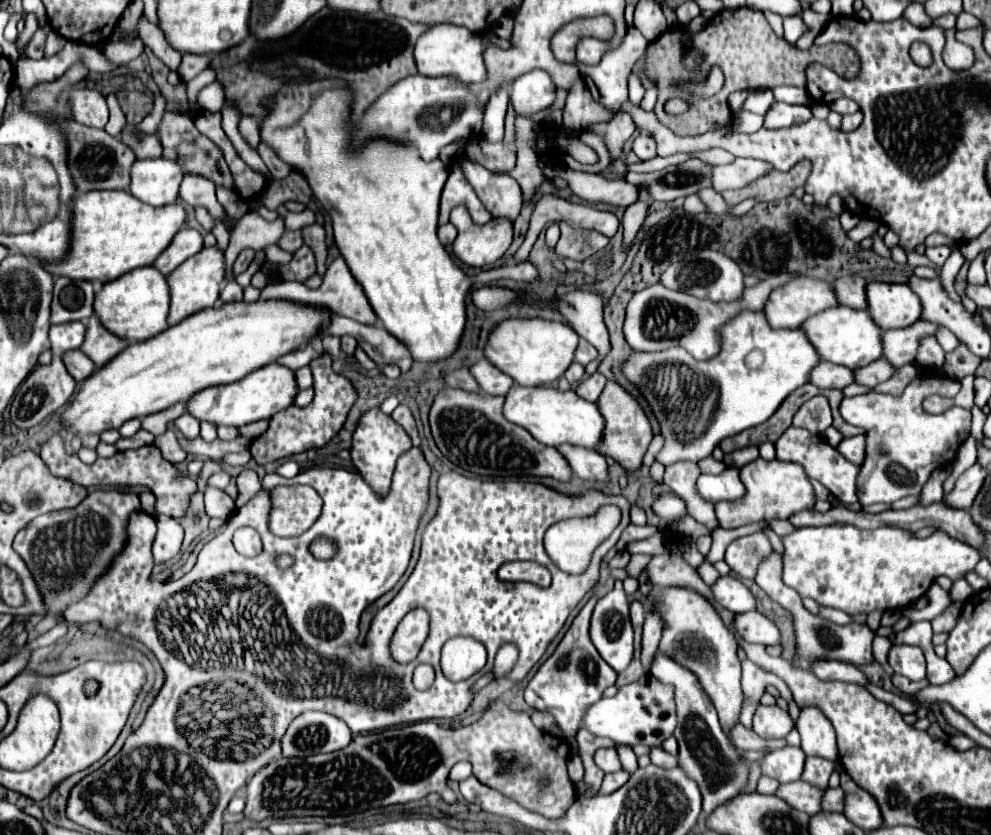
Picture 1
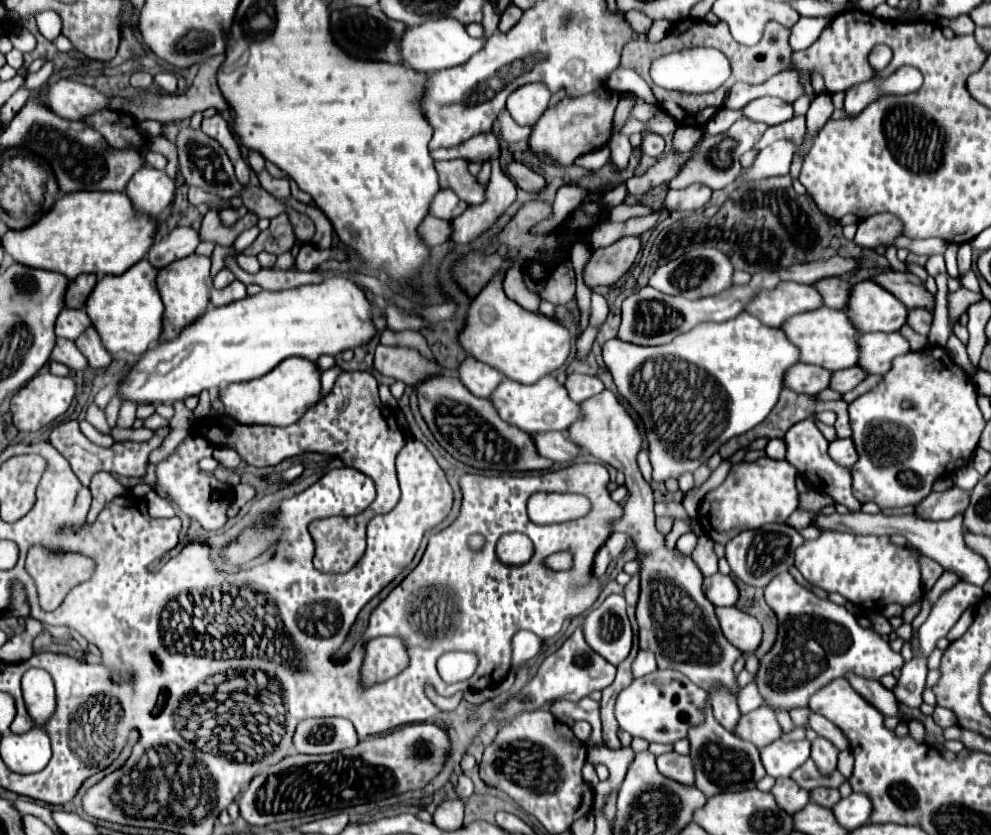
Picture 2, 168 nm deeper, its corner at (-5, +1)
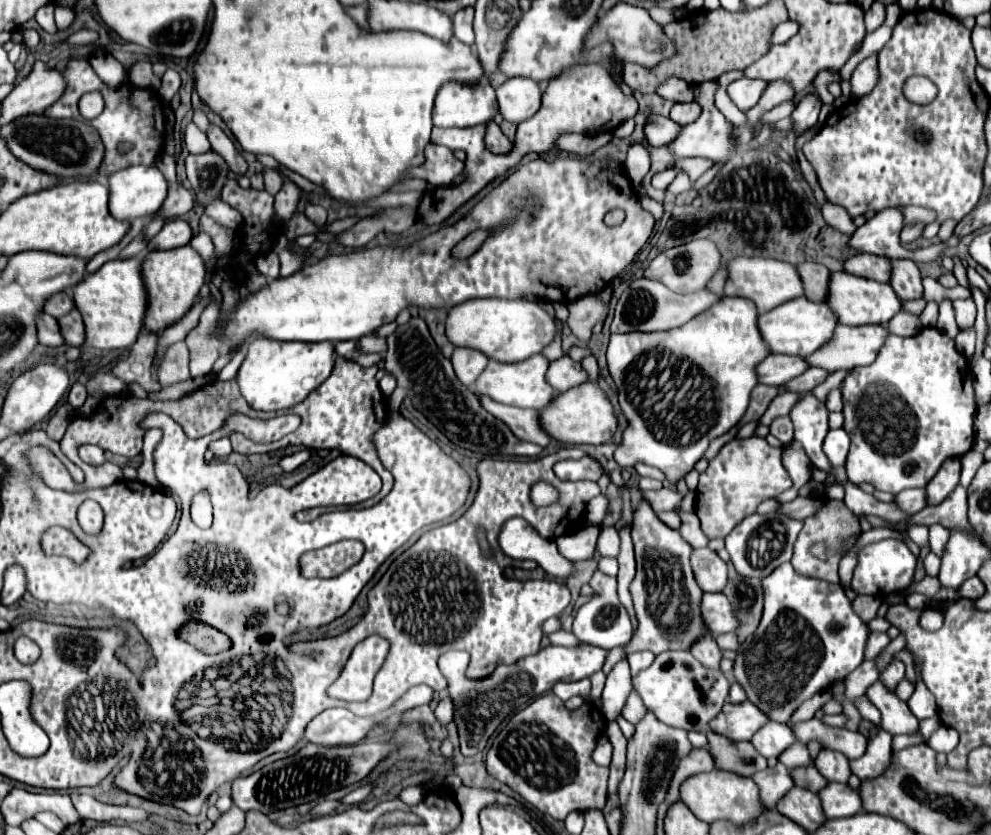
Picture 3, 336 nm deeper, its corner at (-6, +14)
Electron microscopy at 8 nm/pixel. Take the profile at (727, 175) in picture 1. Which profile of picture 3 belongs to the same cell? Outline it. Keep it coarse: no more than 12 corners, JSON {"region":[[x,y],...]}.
{"region":[[805,93],[793,109],[795,129],[815,125],[821,101],[815,93]]}

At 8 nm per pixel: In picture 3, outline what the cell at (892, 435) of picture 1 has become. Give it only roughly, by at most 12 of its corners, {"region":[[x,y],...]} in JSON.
{"region":[[937,327],[841,383],[845,471],[897,495],[973,447],[971,369]]}

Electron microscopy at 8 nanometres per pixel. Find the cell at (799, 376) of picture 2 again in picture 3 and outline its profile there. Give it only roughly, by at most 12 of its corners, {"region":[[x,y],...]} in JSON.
{"region":[[771,353],[755,367],[759,383],[779,387],[807,369],[803,357]]}

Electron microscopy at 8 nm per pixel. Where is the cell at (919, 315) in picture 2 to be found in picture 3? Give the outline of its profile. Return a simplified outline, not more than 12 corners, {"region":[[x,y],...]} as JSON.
{"region":[[891,259],[889,285],[901,299],[921,299],[911,259]]}

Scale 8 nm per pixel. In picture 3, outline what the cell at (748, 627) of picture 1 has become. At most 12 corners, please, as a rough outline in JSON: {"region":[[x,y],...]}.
{"region":[[703,593],[701,617],[711,633],[739,625],[723,593]]}

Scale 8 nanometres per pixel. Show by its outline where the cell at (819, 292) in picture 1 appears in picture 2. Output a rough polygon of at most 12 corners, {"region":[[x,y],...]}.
{"region":[[782,282],[746,306],[762,324],[822,306],[814,286]]}

